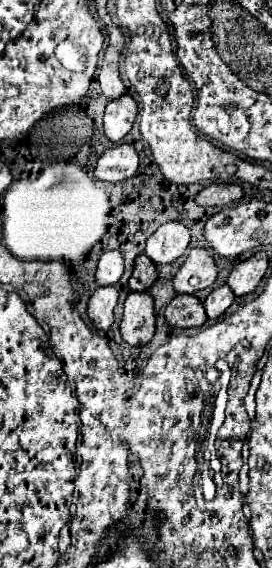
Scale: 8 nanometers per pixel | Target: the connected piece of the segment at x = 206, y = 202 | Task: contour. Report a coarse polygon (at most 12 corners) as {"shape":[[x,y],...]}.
{"shape":[[212,183],[196,195],[202,207],[228,207],[244,197],[236,183]]}

